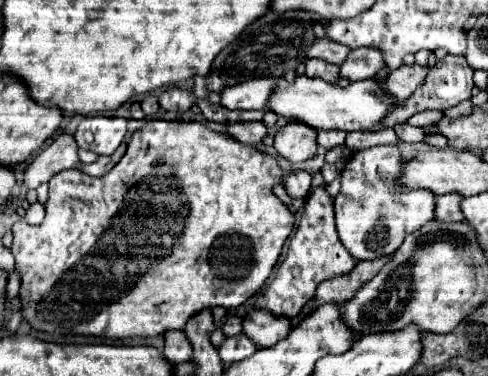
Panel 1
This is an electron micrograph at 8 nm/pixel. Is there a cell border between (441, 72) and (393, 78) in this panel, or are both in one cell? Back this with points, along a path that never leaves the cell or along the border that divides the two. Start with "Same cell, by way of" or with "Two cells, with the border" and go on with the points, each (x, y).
Two cells, with the border (400, 104), (405, 103), (405, 100), (419, 86), (423, 85), (427, 74), (431, 71), (437, 60)

